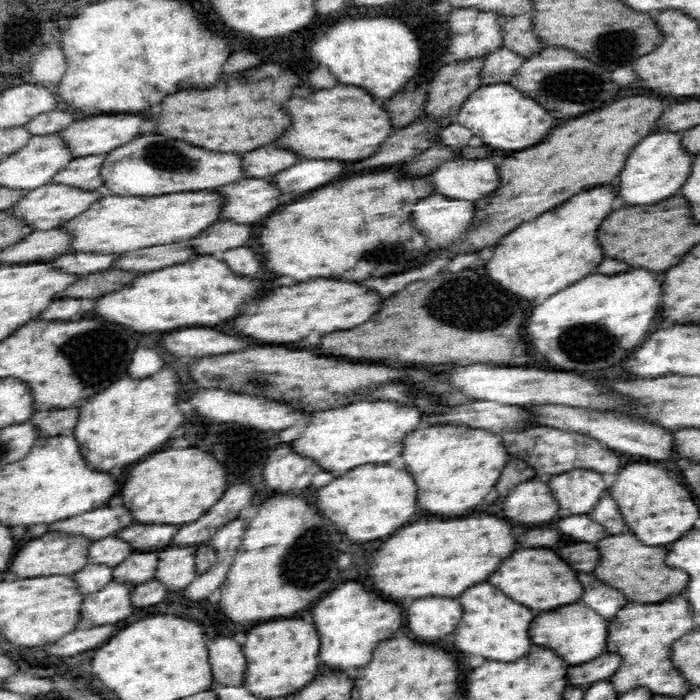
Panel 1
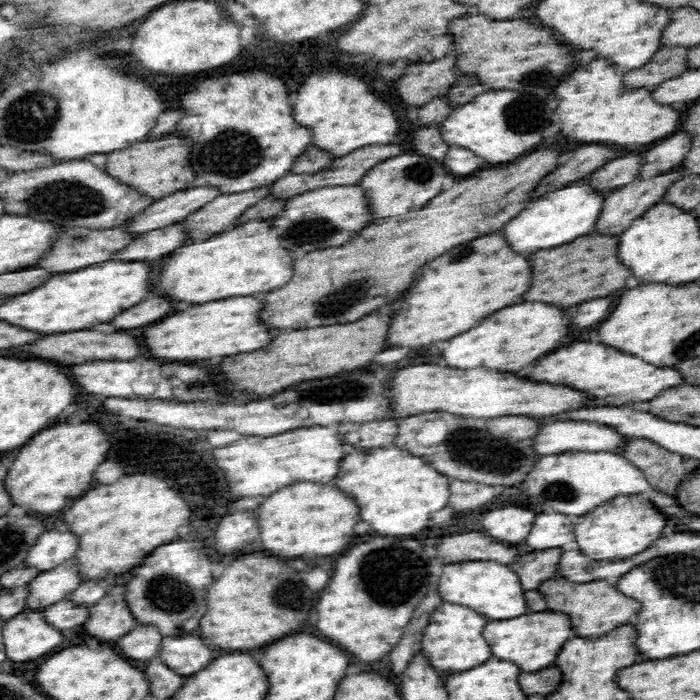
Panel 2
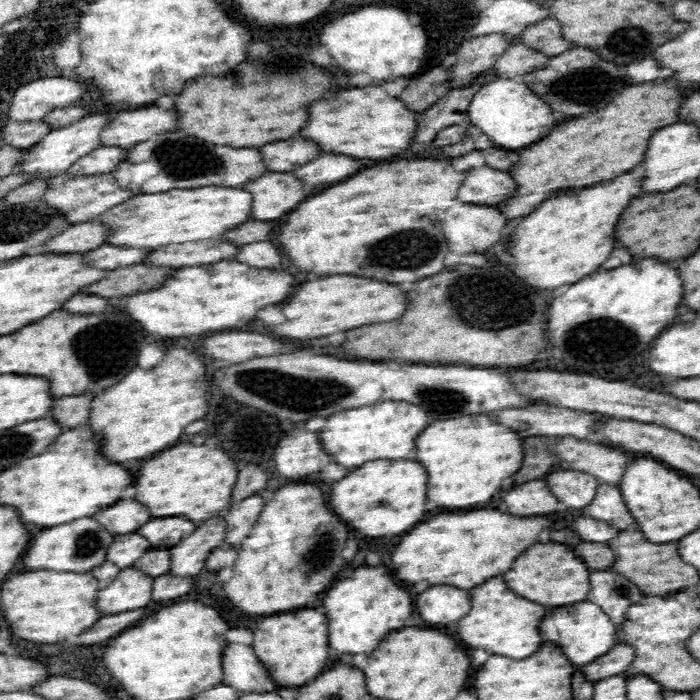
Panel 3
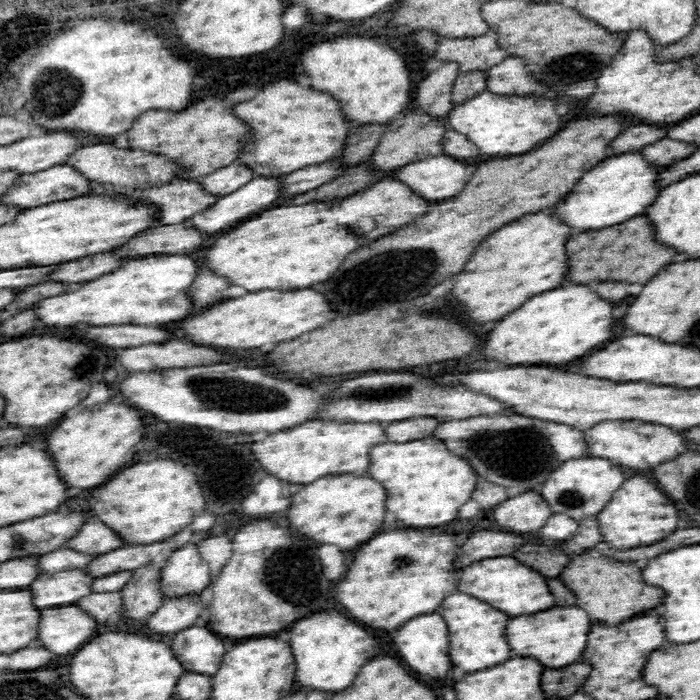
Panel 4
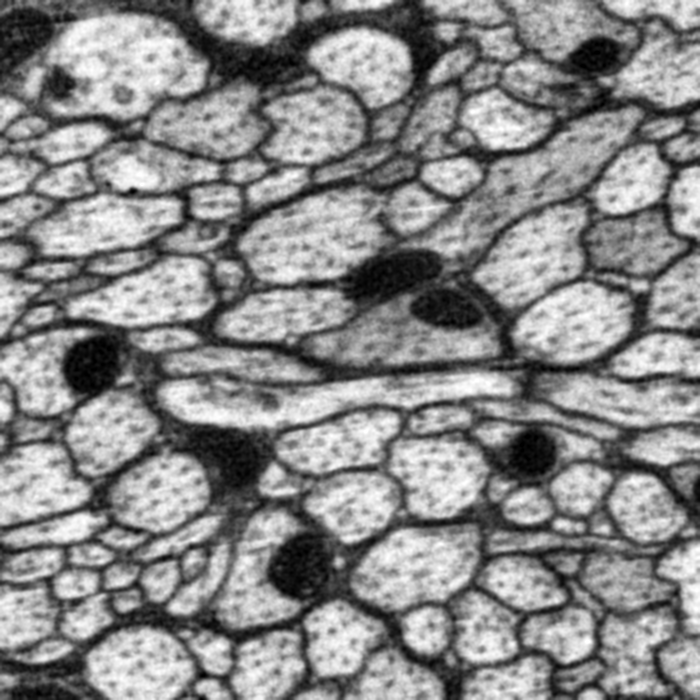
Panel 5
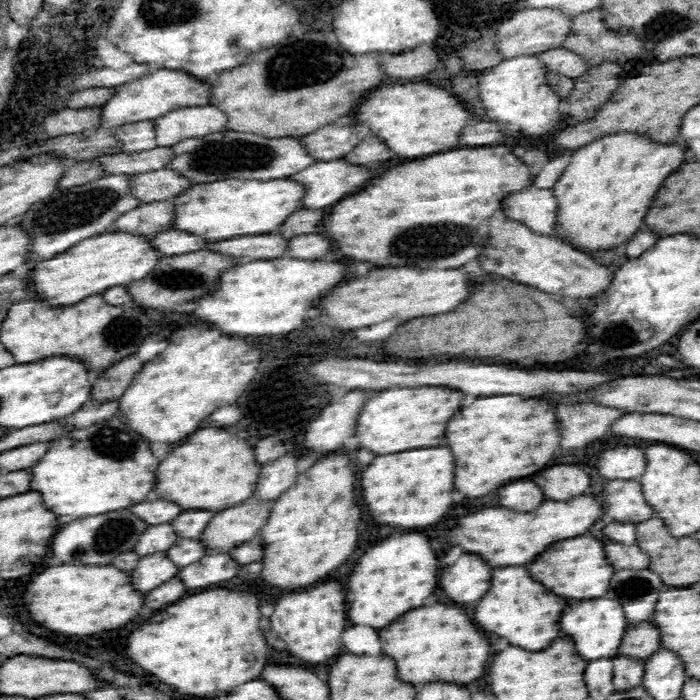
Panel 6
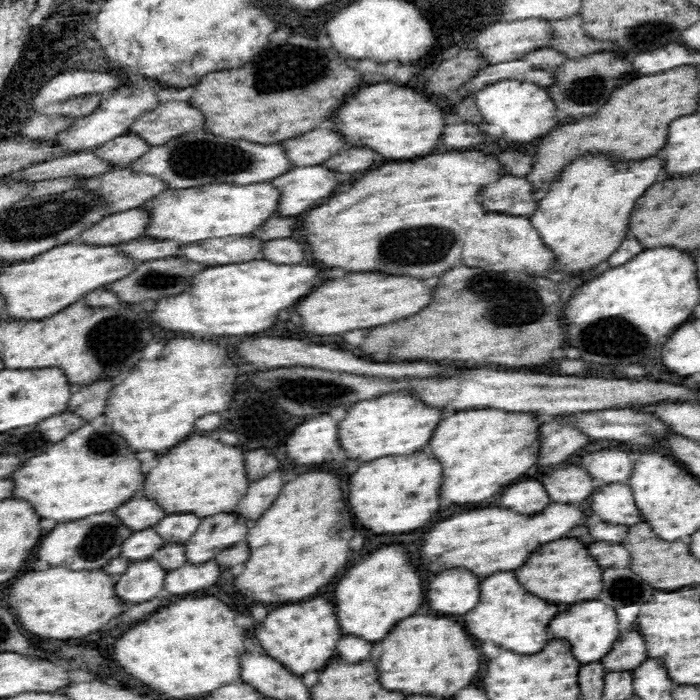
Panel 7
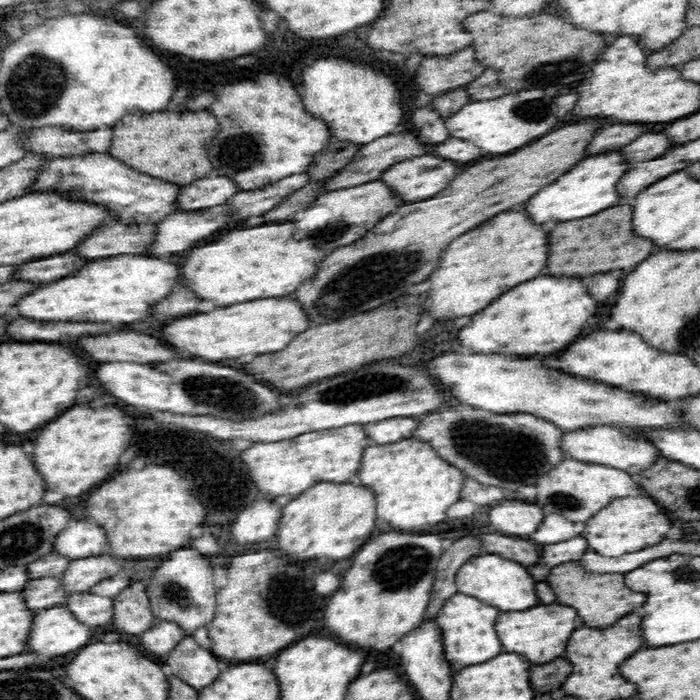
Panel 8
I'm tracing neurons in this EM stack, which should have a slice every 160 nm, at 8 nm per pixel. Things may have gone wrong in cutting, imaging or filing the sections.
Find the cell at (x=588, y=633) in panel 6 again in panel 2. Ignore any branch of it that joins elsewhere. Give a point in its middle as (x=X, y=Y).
(x=534, y=641)

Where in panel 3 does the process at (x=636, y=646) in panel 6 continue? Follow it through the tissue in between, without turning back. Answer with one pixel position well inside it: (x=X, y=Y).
(x=615, y=663)

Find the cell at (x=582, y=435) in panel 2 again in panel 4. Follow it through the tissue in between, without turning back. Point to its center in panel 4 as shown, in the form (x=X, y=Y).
(x=641, y=446)

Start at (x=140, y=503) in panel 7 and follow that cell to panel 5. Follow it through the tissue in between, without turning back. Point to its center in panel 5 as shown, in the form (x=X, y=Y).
(x=72, y=529)

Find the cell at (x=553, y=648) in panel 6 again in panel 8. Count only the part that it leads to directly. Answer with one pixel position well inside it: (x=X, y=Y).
(x=498, y=697)

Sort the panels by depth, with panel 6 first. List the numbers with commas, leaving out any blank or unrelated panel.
6, 7, 3, 1, 5, 4, 8, 2

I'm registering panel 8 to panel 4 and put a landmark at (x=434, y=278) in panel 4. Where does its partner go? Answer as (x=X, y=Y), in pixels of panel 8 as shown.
(x=435, y=264)

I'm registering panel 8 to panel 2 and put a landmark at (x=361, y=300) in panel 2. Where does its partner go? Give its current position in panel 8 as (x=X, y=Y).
(x=360, y=296)

